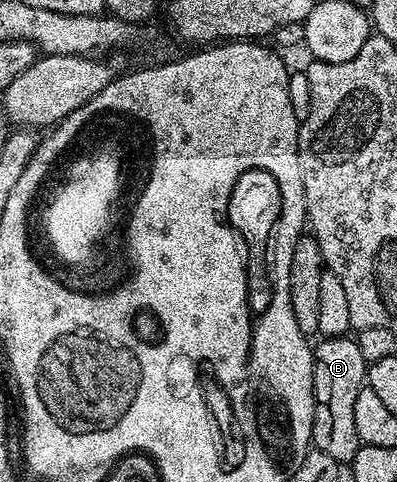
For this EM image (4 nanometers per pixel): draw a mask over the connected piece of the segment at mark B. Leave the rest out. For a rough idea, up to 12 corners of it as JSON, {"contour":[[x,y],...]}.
{"contour":[[350,337],[314,353],[312,443],[340,465],[359,449],[367,363]]}

